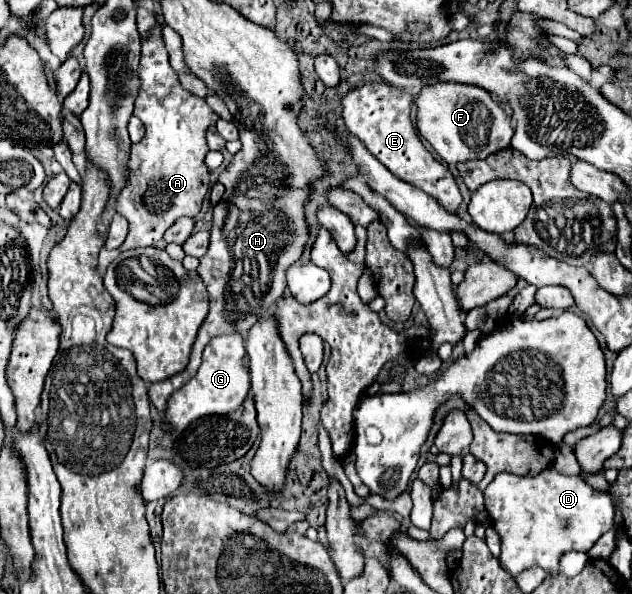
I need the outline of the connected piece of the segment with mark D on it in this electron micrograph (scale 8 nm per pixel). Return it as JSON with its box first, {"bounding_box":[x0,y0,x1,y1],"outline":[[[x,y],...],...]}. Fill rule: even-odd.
{"bounding_box":[484,467,614,577],"outline":[[[554,467],[538,477],[498,473],[484,491],[484,505],[502,539],[500,565],[512,577],[530,567],[540,567],[550,577],[558,577],[564,553],[590,551],[596,539],[610,531],[614,523],[614,503],[608,493],[594,491],[582,477],[560,475]]]}

